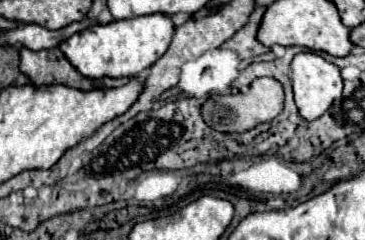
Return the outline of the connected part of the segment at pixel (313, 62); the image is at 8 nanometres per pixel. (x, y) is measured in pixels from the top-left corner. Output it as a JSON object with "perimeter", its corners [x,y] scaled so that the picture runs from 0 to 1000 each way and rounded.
{"perimeter":[[[822,217],[800,250],[800,358],[827,492],[866,500],[937,392],[932,283],[866,217]]]}

